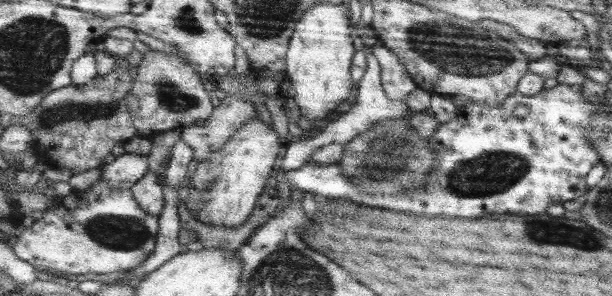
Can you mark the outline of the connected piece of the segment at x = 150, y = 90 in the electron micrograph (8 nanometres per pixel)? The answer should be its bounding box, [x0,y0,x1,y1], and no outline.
[127,50,215,140]

